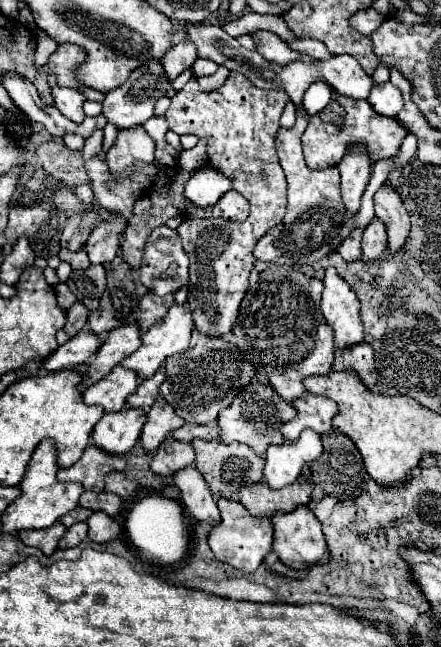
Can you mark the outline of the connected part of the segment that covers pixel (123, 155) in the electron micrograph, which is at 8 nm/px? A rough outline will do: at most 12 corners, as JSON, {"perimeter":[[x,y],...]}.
{"perimeter":[[142,126],[118,132],[106,152],[114,178],[136,164],[156,164],[154,140]]}

